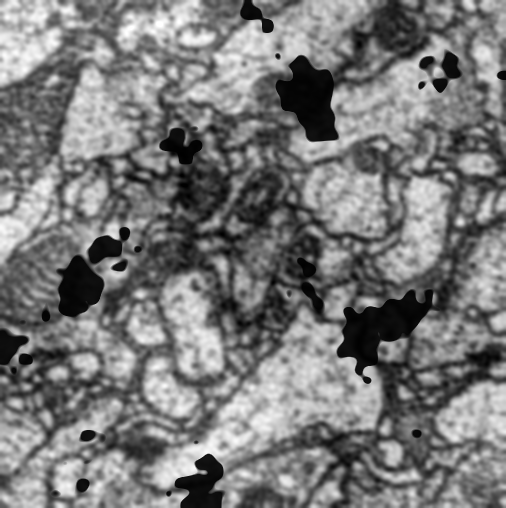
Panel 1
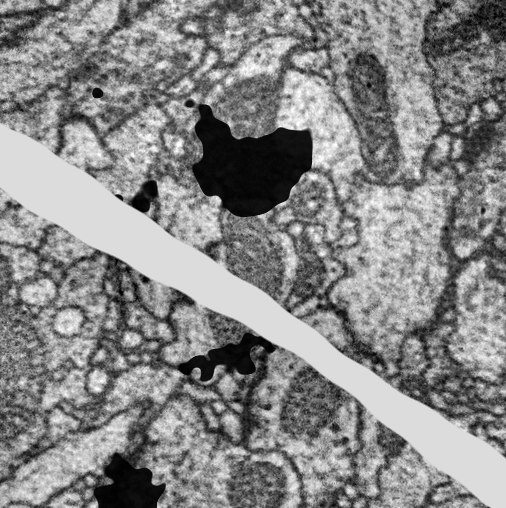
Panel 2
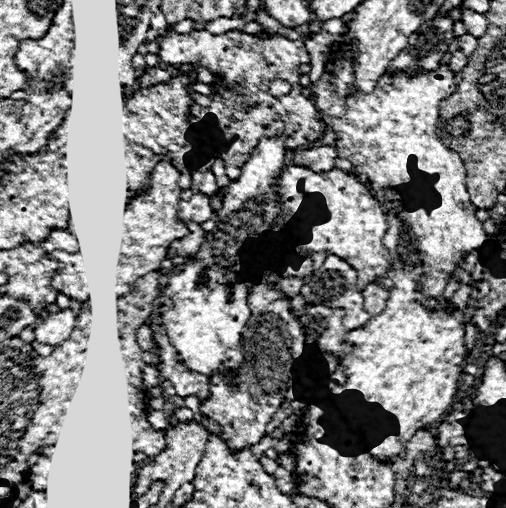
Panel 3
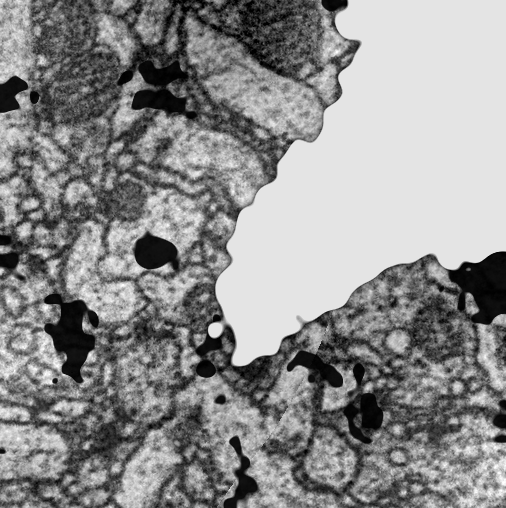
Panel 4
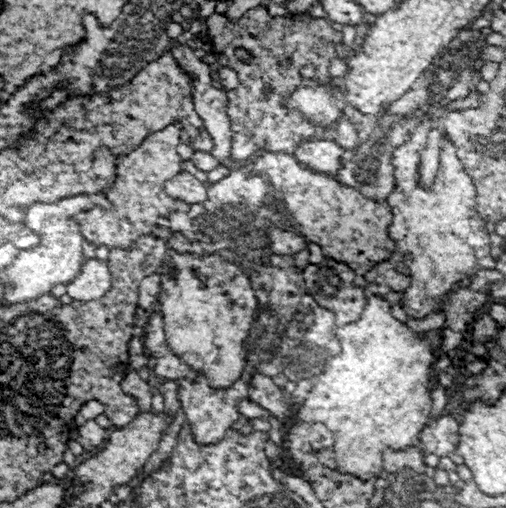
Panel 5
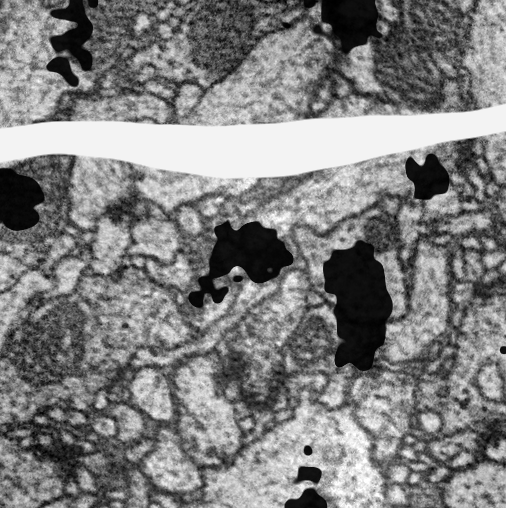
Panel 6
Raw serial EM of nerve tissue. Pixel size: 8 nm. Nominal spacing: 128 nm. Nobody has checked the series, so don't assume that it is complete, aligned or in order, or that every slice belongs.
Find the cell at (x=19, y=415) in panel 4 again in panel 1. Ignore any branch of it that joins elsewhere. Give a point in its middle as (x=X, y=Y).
(x=501, y=370)

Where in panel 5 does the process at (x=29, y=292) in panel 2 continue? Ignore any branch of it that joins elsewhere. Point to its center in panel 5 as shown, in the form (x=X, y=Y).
(x=95, y=279)

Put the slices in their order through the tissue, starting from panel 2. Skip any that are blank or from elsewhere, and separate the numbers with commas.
2, 3, 5, 1, 6, 4

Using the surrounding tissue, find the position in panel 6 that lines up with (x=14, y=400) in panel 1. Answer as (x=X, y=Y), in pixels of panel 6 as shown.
(x=21, y=456)

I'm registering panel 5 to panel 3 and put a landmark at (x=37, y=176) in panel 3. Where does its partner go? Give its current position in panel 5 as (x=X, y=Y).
(x=98, y=137)

